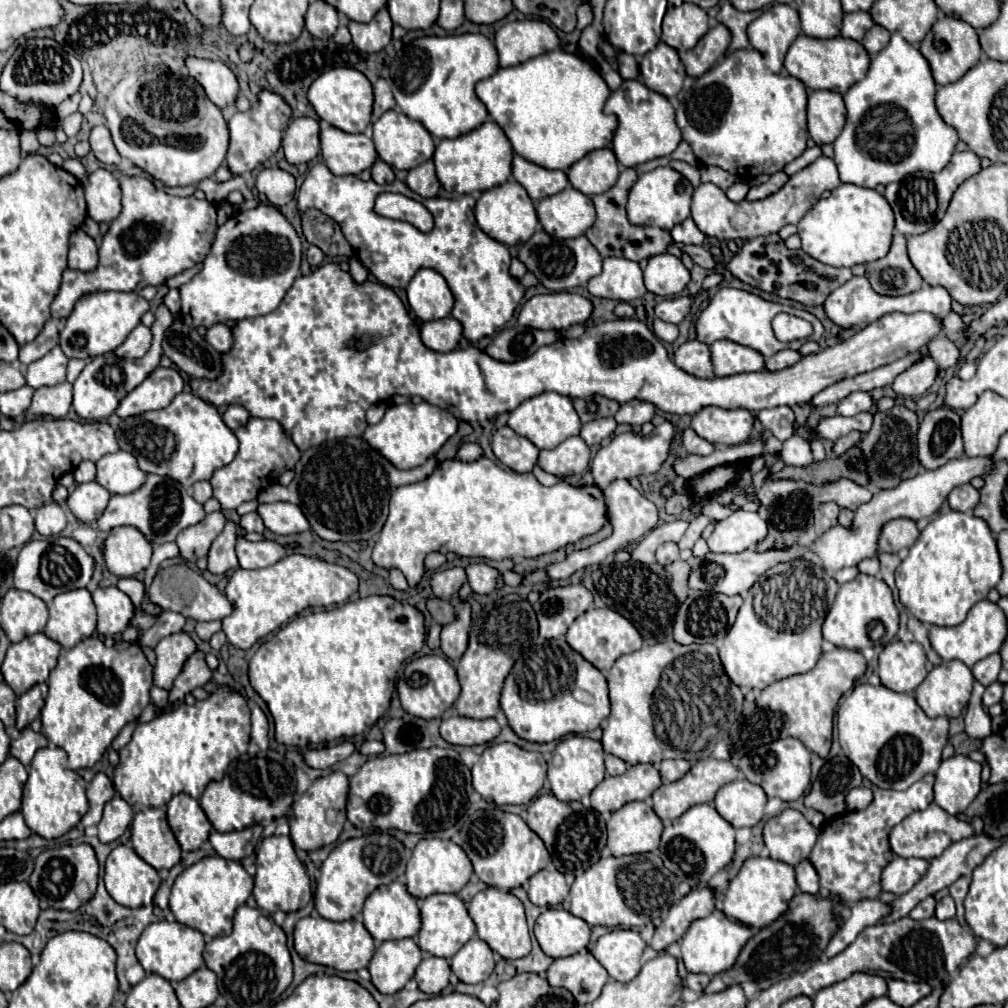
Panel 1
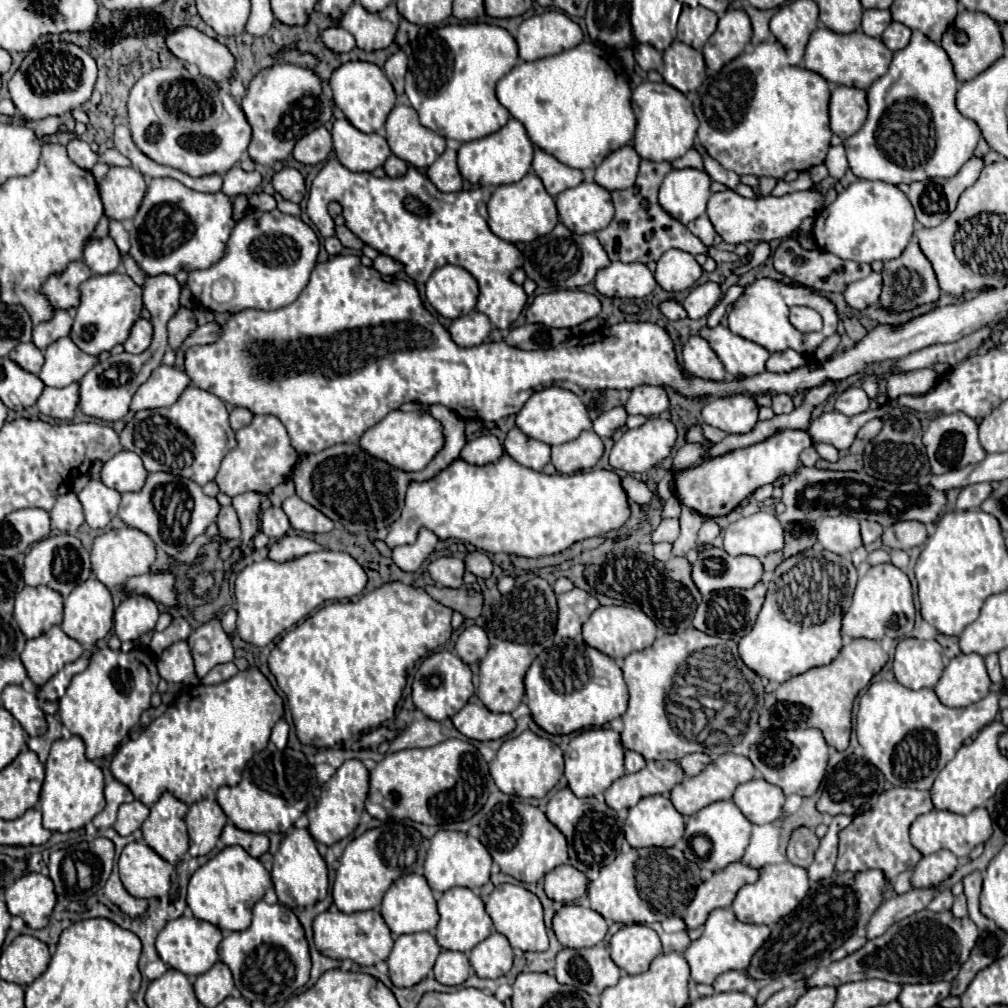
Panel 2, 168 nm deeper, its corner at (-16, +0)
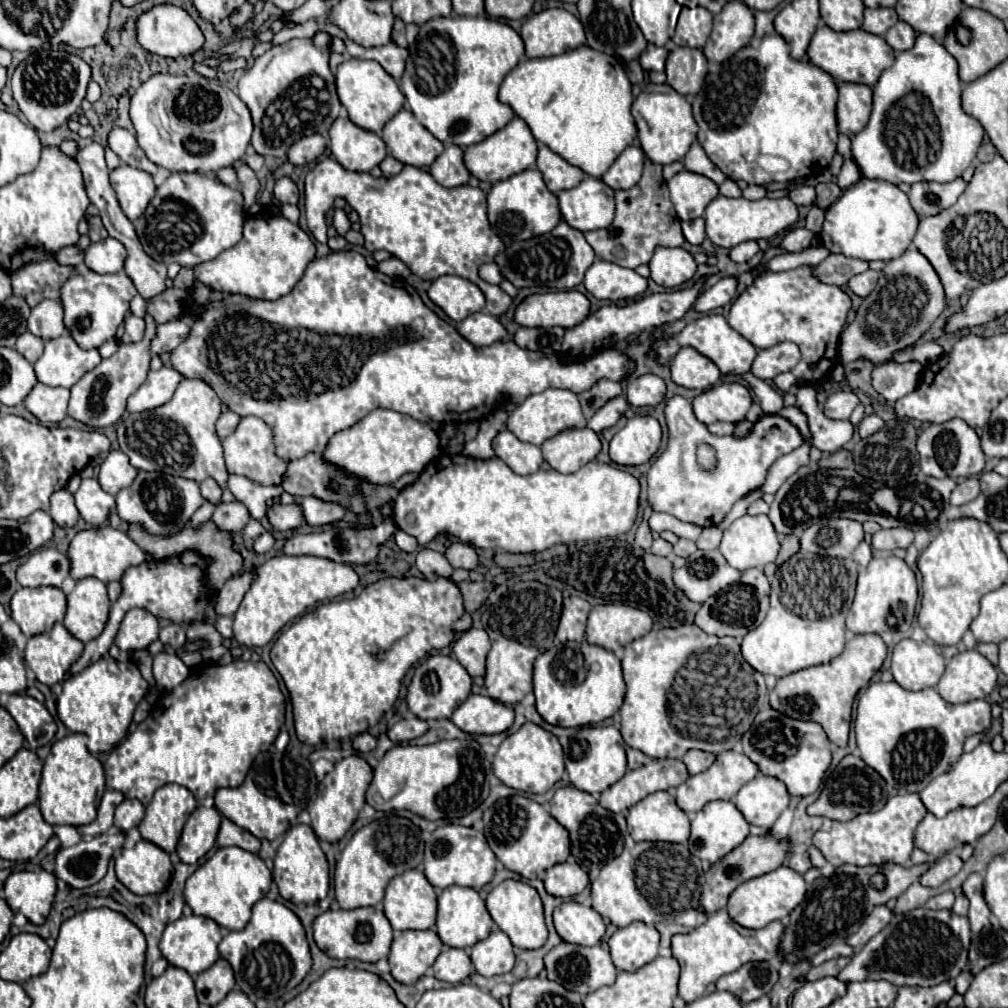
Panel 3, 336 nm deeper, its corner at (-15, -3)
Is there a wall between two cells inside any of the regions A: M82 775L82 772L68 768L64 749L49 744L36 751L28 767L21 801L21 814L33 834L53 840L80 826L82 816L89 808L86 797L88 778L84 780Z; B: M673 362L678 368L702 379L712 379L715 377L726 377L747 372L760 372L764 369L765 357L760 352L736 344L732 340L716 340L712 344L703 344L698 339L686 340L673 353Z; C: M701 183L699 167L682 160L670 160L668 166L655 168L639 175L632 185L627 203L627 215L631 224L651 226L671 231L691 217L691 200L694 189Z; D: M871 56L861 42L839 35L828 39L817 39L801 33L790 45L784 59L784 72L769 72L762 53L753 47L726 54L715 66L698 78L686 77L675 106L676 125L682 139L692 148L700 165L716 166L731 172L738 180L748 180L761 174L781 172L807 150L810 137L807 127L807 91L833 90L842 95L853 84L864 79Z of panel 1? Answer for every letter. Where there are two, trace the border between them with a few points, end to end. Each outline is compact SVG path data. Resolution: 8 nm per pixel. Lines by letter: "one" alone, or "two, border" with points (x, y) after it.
A: one
B: two, border (709, 345), (709, 355), (715, 376)
C: two, border (668, 165), (676, 169), (694, 188)
D: two, border (784, 72), (799, 79), (808, 89)

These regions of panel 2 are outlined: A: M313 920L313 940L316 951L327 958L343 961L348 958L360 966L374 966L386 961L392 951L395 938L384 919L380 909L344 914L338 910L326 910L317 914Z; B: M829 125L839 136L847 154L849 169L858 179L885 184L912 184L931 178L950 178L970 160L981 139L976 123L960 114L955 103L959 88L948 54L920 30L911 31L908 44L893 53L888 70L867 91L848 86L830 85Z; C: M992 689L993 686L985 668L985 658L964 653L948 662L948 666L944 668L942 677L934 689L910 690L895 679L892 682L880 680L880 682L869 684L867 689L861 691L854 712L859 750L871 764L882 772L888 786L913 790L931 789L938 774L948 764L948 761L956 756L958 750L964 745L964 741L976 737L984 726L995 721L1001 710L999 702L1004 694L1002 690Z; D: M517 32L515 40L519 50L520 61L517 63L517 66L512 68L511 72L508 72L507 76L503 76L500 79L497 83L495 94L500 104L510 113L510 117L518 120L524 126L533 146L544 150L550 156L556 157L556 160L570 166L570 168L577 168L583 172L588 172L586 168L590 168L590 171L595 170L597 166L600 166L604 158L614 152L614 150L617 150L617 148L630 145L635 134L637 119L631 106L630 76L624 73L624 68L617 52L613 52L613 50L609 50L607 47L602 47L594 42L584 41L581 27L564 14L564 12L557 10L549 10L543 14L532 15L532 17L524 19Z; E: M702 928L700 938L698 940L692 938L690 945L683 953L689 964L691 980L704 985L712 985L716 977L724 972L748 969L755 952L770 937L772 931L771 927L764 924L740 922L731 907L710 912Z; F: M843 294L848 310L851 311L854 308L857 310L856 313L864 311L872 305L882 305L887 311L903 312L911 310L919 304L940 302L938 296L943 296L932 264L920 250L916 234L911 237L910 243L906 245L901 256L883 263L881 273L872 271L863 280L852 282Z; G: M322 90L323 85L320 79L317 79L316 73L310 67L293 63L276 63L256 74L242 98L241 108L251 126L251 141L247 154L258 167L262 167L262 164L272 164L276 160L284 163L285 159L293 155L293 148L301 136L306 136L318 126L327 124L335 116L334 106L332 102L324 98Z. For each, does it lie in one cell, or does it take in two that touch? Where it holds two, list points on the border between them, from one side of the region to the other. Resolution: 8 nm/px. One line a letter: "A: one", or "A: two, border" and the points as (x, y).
A: one
B: two, border (867, 91), (866, 102), (868, 109), (865, 120), (853, 134), (843, 141)
C: two, border (934, 689), (935, 695), (945, 705), (950, 707), (970, 705), (992, 690)
D: two, border (583, 41), (574, 47), (534, 61), (520, 60)
E: one
F: two, border (881, 273), (882, 286), (879, 304)
G: one

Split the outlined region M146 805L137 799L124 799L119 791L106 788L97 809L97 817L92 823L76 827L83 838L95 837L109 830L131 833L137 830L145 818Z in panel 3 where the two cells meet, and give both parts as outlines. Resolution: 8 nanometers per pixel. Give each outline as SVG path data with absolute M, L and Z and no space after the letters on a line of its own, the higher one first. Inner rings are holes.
M106 788L102 794L97 809L97 817L92 823L76 827L77 831L83 835L83 838L102 835L113 829L114 811L120 803L124 801L124 796L119 791Z
M124 799L122 803L115 808L113 829L120 832L131 833L137 830L141 821L145 818L146 805L137 799Z

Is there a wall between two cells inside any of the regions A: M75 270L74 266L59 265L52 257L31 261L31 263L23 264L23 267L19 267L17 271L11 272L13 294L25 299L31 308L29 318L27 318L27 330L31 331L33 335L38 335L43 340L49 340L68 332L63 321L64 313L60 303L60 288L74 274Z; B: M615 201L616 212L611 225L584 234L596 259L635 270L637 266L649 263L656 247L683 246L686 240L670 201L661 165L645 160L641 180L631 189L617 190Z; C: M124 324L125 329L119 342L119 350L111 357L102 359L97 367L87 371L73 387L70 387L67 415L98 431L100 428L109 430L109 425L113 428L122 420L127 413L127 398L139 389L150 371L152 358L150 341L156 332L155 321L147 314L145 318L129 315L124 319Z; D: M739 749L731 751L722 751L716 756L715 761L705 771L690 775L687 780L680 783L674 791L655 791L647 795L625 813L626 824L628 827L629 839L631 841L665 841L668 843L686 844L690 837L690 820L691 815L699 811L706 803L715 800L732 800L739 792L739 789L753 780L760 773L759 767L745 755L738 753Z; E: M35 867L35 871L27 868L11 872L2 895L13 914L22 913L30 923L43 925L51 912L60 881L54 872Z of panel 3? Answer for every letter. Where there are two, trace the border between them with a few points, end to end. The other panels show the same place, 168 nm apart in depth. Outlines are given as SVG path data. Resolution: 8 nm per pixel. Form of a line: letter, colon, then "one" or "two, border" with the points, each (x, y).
A: two, border (59, 300), (43, 298), (31, 308)
B: one
C: two, border (145, 318), (145, 329), (141, 340), (120, 342)
D: two, border (673, 791), (676, 804), (690, 815)
E: one

